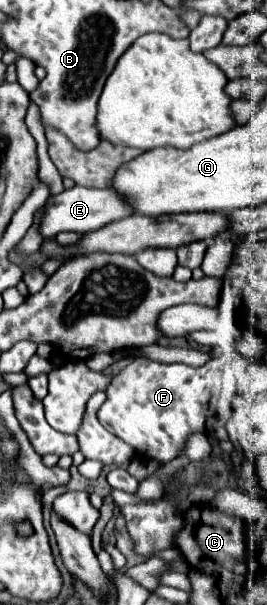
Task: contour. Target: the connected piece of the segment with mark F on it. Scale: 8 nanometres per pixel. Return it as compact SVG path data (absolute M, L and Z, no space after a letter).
M134 358L116 378L110 382L106 394L108 400L102 404L98 418L106 430L128 442L138 456L168 462L176 458L182 450L182 444L192 432L204 430L204 424L210 416L216 414L216 398L222 384L222 366L218 360L210 360L204 366L186 366L186 364L160 364L148 358Z

